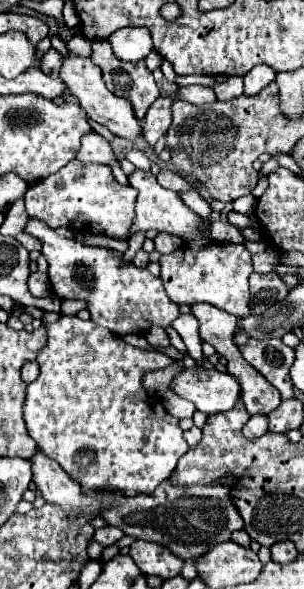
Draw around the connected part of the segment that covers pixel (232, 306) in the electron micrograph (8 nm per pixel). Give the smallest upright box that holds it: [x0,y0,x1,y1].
[159,244,251,318]

